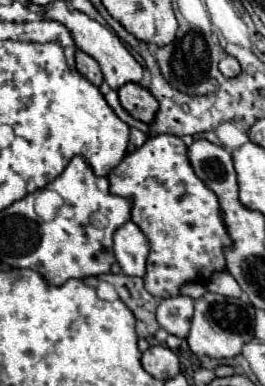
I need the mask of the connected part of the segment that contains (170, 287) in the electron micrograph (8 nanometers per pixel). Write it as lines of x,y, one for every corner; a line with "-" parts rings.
154,135
148,137
148,141
136,149
134,153
128,153
118,167
112,169
108,175
110,181
110,193
126,197
132,201
132,221
140,227
140,231
146,235
150,243
150,253
146,261
146,275
144,285
146,291
152,293
158,299
174,297
180,293
180,289
190,281
206,281
214,273
226,269
226,259
222,253
224,245
230,245
230,237
226,233
220,205
216,195
196,177
188,155
186,145
176,135

